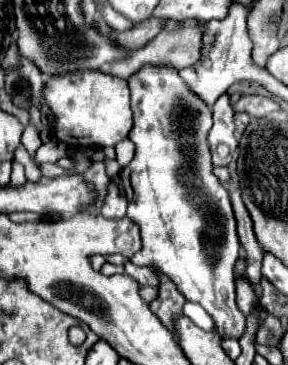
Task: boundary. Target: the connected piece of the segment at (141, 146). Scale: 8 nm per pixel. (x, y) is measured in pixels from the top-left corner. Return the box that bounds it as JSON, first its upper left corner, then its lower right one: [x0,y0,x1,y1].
[122,65,246,337]

